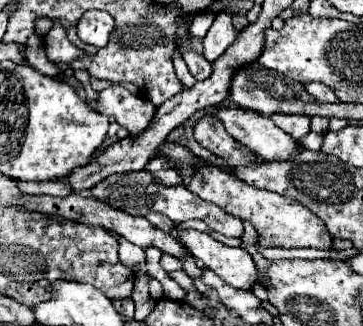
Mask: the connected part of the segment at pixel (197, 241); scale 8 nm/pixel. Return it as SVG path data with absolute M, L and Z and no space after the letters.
M174 227L174 235L196 261L212 269L218 277L222 277L232 287L250 289L258 281L256 265L246 249L226 247L220 241L212 239L208 233L194 229Z

